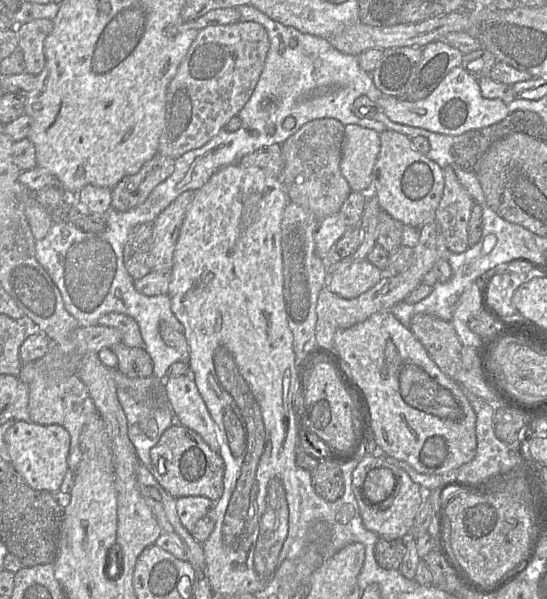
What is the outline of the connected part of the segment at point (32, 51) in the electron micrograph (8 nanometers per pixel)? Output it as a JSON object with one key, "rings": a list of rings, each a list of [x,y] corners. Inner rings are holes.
{"rings":[[[36,19],[16,28],[19,47],[24,53],[25,70],[38,75],[45,66],[44,41],[53,29],[53,20]]]}

